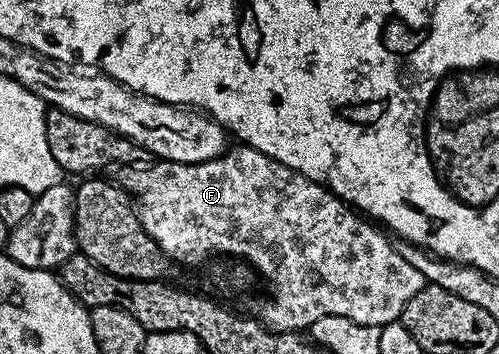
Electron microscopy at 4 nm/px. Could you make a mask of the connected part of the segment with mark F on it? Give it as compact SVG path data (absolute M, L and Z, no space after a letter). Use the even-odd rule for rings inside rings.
M231 146L225 153L203 163L172 163L168 159L158 159L150 161L154 163L138 163L135 167L126 165L119 170L123 171L116 176L117 182L130 196L136 197L138 220L148 233L148 237L152 237L152 241L156 241L158 248L165 253L167 260L174 262L175 259L178 263L198 263L205 255L214 255L217 251L226 255L222 257L241 257L254 268L259 276L263 275L274 286L274 299L264 300L256 312L257 318L271 331L301 332L303 329L309 329L317 319L325 315L348 317L360 325L377 328L384 326L385 323L395 322L401 316L404 305L408 305L408 301L412 301L412 297L416 297L416 293L424 285L424 280L421 273L412 269L412 265L408 265L408 261L404 261L404 257L400 257L393 242L389 238L386 240L381 235L383 232L377 226L367 222L357 210L351 209L333 191L327 191L322 184L313 183L312 180L304 178L300 172L285 167L283 163L260 153L255 147L234 146Z

